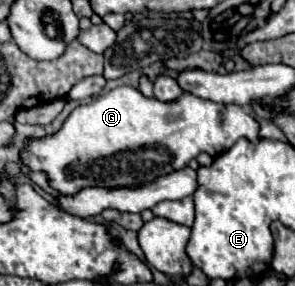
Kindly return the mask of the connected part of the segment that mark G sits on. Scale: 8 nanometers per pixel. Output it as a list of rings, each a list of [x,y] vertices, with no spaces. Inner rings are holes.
[[[125,85],[87,105],[75,107],[55,135],[29,143],[23,161],[31,171],[43,171],[49,185],[61,193],[75,193],[89,185],[129,187],[177,171],[201,151],[215,157],[241,137],[257,141],[257,131],[259,125],[253,115],[247,115],[237,105],[213,103],[191,93],[183,93],[179,101],[161,103]],[[89,167],[97,167],[95,177],[89,173]]]

